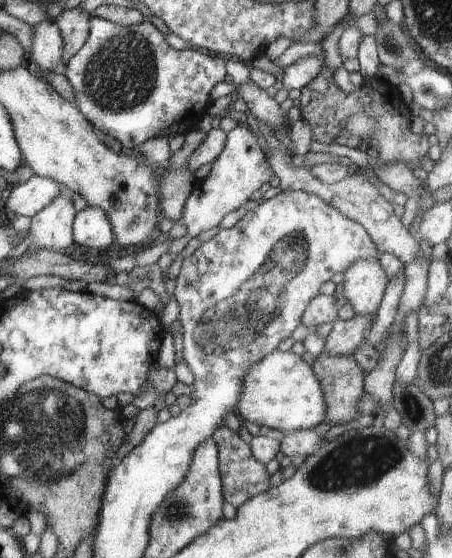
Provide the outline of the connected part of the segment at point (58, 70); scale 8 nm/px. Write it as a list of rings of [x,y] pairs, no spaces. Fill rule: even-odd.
[[[47,18],[34,26],[29,64],[36,64],[46,74],[64,74],[63,39],[55,18]]]

